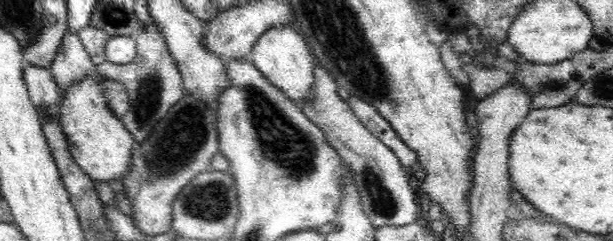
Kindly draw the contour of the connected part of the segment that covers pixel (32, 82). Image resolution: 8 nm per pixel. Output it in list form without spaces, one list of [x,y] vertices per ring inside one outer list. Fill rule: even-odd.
[[[25,64],[23,69],[23,81],[27,86],[28,95],[35,106],[51,106],[58,100],[57,85],[49,69],[37,65]]]

